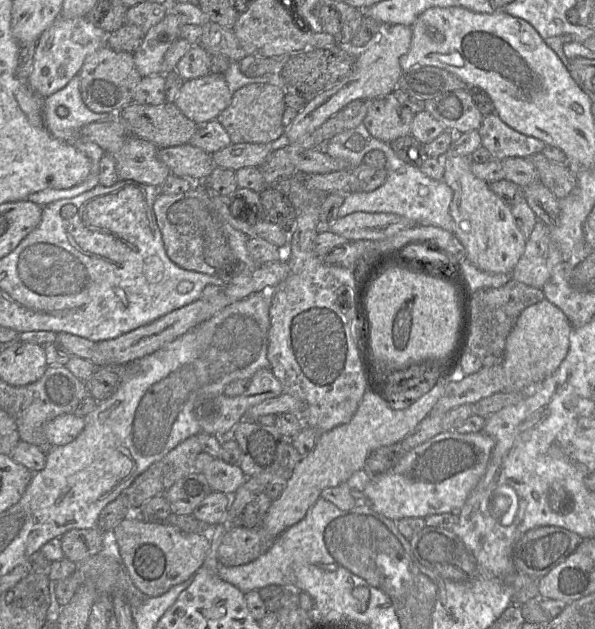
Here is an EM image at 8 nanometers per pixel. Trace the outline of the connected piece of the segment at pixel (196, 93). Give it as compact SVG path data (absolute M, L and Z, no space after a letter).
M209 73L185 80L174 104L198 126L214 121L229 106L232 93L224 75Z

